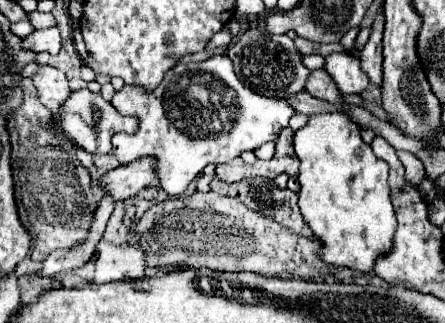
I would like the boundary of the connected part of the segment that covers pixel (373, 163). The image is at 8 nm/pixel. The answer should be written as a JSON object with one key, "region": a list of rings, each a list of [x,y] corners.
{"region":[[[342,112],[312,114],[308,124],[296,130],[294,150],[300,160],[300,210],[306,224],[322,242],[320,256],[328,264],[370,272],[376,256],[388,252],[388,248],[392,246],[392,236],[396,232],[396,216],[390,204],[388,164],[374,156],[370,144],[360,138],[360,126]]]}

